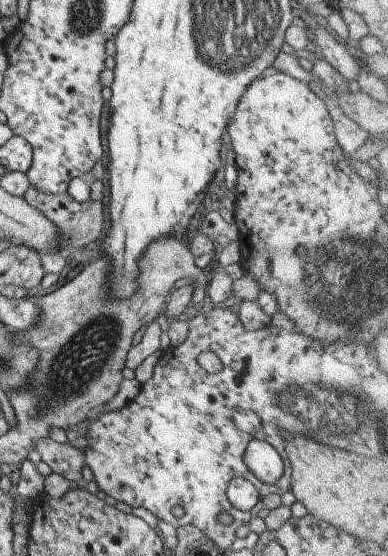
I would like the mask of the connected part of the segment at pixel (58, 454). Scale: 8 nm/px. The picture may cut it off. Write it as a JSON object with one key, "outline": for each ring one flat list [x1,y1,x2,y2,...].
{"outline":[[50,438,36,441,32,446,40,454,41,460,48,465,54,474,61,475,64,479,82,485,80,469,83,463,84,450,72,447,69,442,59,444]]}

